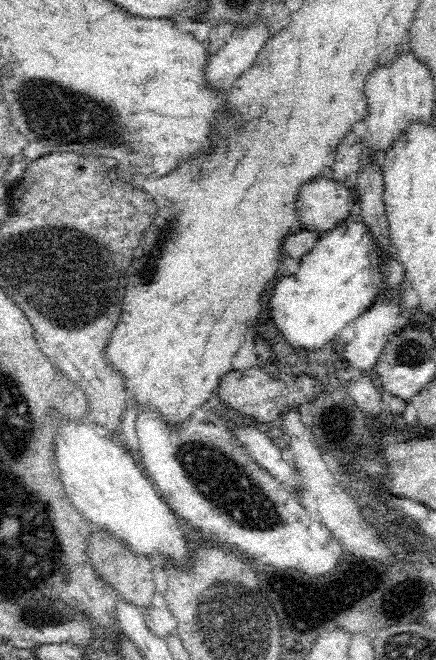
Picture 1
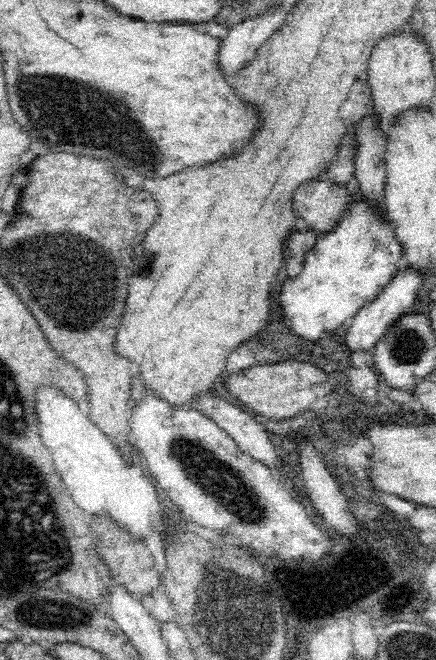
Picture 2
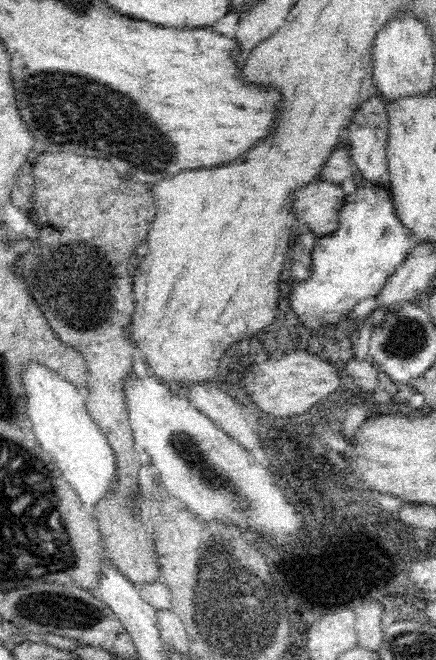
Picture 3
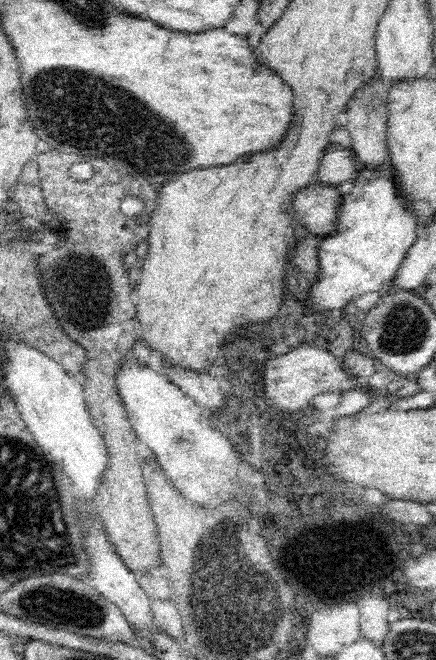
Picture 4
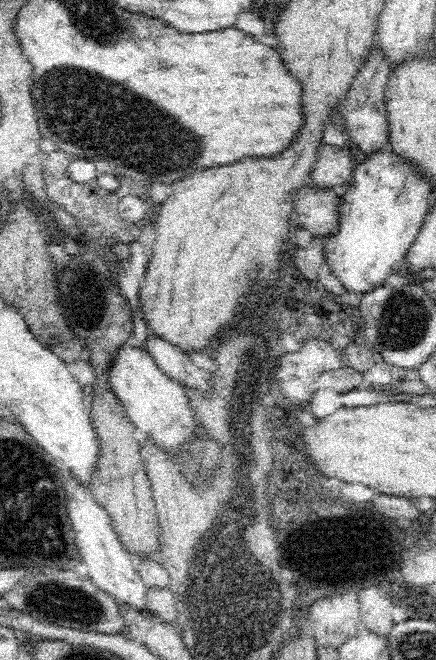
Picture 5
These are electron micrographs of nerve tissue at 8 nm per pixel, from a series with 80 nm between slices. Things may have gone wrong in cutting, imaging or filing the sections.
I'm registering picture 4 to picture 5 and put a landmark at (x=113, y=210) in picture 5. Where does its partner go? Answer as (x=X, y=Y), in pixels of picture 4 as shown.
(x=113, y=210)

